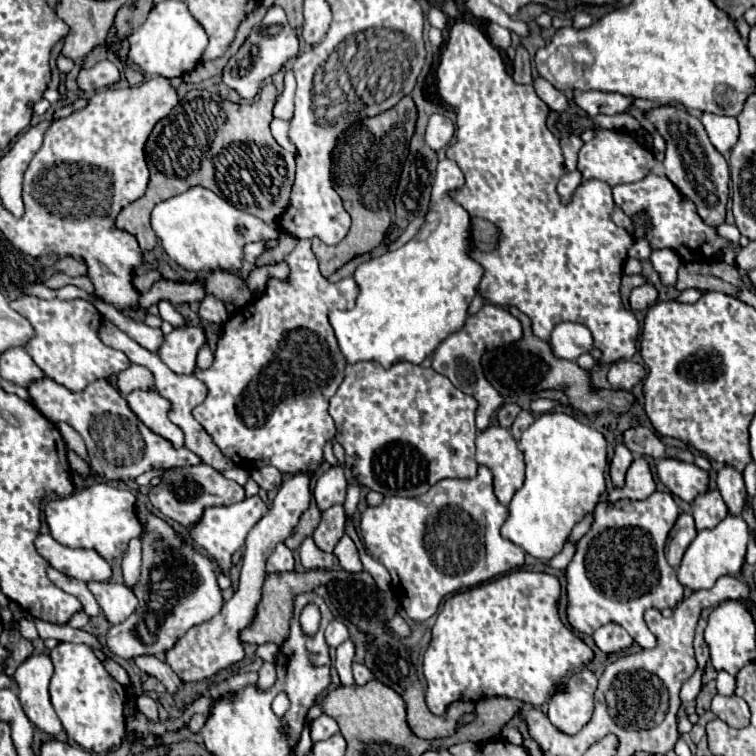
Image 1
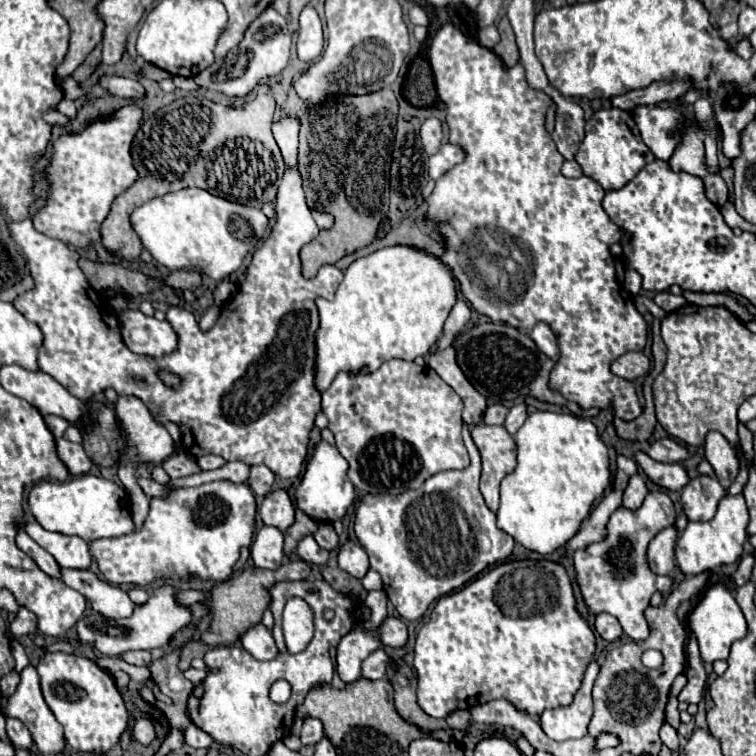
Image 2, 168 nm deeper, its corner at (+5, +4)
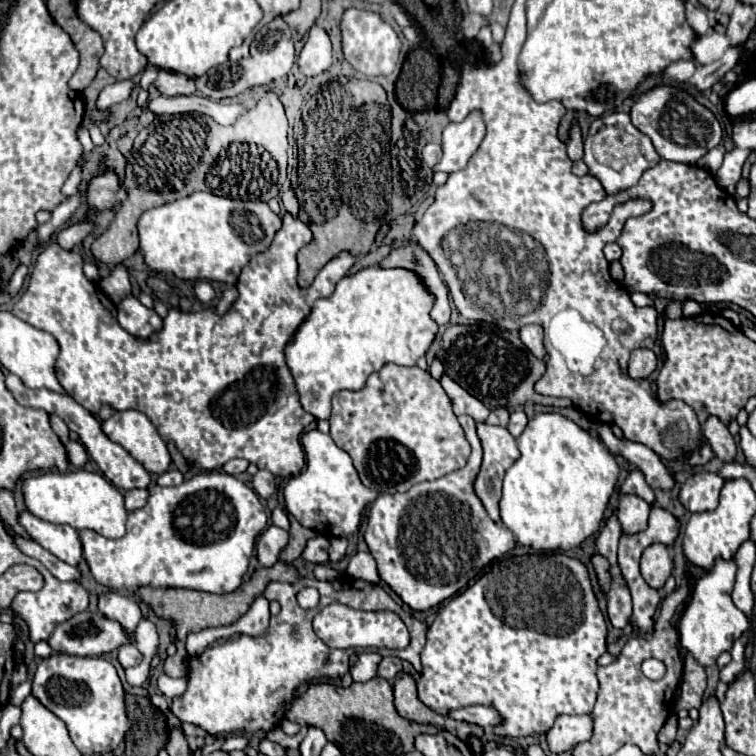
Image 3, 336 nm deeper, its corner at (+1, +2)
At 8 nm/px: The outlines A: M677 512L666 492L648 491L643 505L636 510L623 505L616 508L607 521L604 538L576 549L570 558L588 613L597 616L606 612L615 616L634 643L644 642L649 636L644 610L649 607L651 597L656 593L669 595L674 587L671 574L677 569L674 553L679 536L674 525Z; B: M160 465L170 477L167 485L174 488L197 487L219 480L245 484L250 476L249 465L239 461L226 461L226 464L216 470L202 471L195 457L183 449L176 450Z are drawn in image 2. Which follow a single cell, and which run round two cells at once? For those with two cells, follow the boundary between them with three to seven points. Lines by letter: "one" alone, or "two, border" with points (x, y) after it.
A: two, border (673, 525), (667, 525), (648, 544), (645, 550), (648, 564), (656, 573), (670, 574)
B: two, border (201, 471), (185, 476), (170, 479)

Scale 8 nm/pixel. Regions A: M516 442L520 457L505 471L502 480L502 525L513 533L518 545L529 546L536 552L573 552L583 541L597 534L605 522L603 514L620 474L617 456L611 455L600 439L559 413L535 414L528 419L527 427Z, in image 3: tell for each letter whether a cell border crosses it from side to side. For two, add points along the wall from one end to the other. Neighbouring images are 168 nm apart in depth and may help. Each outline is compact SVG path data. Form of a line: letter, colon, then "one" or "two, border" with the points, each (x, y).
A: one

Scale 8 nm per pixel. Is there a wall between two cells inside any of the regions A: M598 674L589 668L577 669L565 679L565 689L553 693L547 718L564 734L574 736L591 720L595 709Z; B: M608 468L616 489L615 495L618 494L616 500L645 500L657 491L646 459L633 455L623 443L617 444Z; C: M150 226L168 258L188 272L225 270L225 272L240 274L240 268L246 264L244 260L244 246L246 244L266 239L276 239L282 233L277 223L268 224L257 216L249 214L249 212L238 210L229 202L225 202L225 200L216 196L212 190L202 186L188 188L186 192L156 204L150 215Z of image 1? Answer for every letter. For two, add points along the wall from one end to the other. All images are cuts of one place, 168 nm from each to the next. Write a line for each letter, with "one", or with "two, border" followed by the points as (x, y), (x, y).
A: one
B: two, border (636, 456), (626, 470), (623, 485), (616, 490)
C: one

